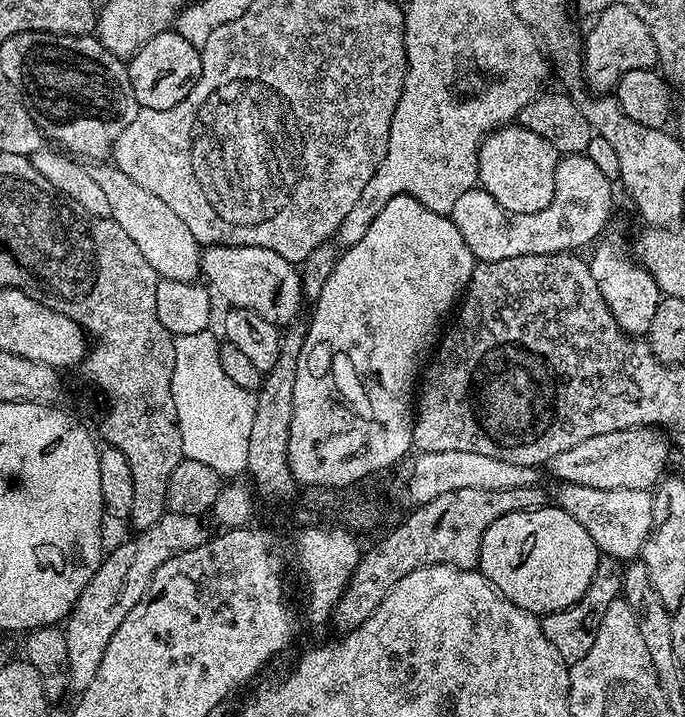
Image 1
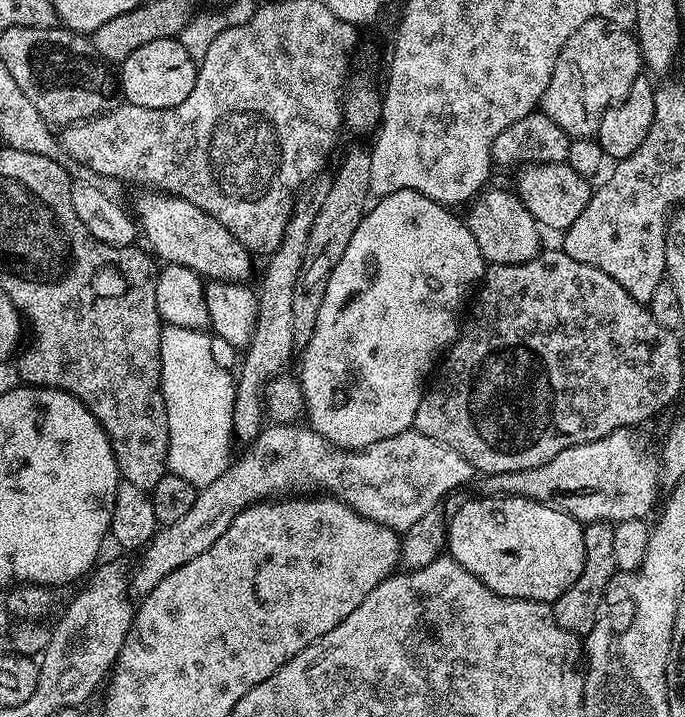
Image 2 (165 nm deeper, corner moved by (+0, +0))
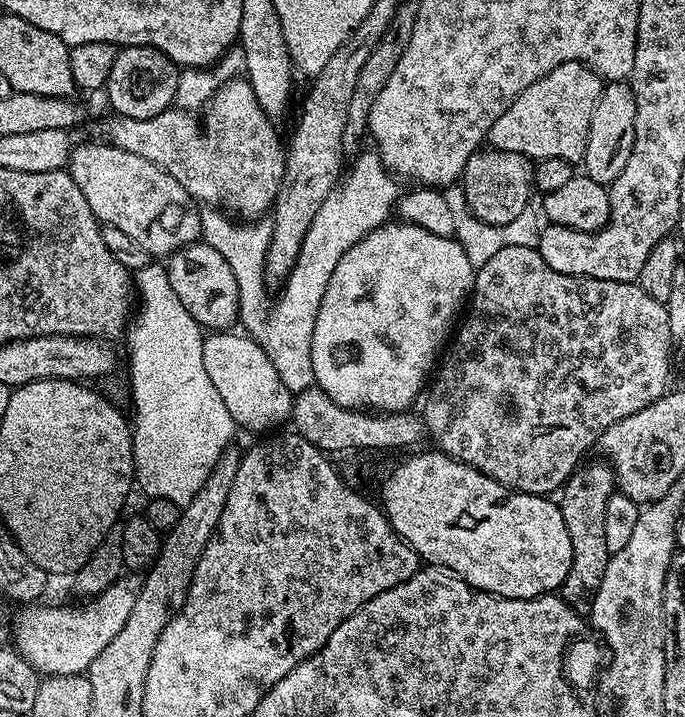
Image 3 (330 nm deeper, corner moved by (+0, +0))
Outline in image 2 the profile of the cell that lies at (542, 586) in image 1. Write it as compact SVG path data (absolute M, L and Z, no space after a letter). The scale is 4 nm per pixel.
M476 494L473 500L464 500L457 506L456 513L447 519L446 527L448 529L447 555L500 596L551 602L557 600L566 590L570 590L578 574L582 574L584 529L580 521L556 508L527 500L524 496Z

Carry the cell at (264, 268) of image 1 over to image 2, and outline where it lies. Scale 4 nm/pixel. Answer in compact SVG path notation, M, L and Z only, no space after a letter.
M155 190L141 193L136 200L134 216L143 239L144 236L148 239L147 247L161 261L186 267L208 280L229 280L239 284L249 279L253 253L244 248L242 242L238 242L222 222L218 222L218 218L206 214L206 210L194 206L194 202L186 202L177 196L165 196Z

